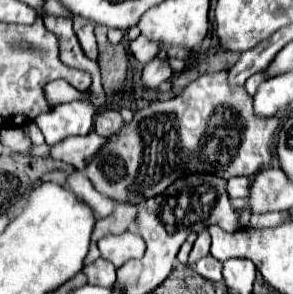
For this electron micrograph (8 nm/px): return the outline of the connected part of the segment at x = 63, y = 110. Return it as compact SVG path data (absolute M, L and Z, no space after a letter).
M75 100L55 106L51 112L43 112L35 118L45 142L55 144L73 134L89 134L93 130L95 108L89 102Z

